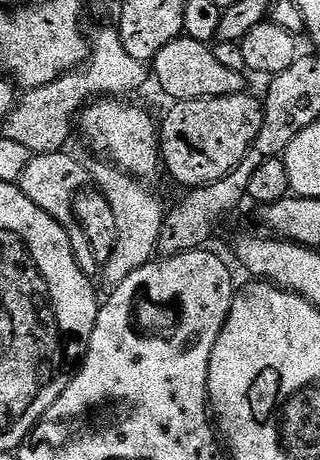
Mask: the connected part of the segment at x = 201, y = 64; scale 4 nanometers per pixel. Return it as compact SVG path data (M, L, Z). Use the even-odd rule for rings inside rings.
M186 36L174 38L161 52L157 52L153 63L153 78L175 102L205 100L244 93L248 89L248 75L242 70L225 68L217 61L214 49L206 42L198 42Z

